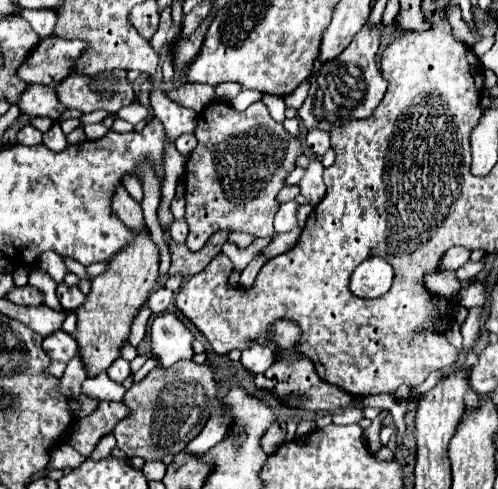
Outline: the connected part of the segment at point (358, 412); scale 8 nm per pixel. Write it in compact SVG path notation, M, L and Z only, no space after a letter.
M347 406L345 410L333 414L335 424L358 424L364 417L363 410L357 406Z

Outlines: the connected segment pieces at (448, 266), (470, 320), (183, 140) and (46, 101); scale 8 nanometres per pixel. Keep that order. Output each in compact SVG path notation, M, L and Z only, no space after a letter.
M449 248L443 256L441 256L441 264L439 264L439 268L441 270L457 270L461 264L465 264L467 260L469 260L469 250L465 250L465 248Z
M471 308L467 320L461 326L461 334L463 334L463 354L459 356L457 366L461 366L465 362L465 356L473 350L479 332L481 332L481 308Z
M181 134L181 136L175 140L175 146L177 146L177 150L179 150L181 156L189 158L189 156L193 154L195 146L197 146L197 138L195 138L195 134Z
M29 84L25 92L21 94L21 100L17 102L19 110L29 116L47 116L57 120L59 114L65 110L61 102L57 100L53 86L41 86L41 84Z

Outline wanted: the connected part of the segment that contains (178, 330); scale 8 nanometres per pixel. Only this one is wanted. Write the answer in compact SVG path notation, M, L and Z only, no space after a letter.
M166 312L151 324L151 354L161 360L161 366L171 366L179 360L191 360L193 334L175 314Z

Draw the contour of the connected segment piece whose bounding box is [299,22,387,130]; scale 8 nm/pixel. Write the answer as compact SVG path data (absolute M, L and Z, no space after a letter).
M383 22L363 24L361 32L353 36L351 44L339 54L339 58L321 66L321 70L317 72L317 76L309 86L309 94L303 106L299 108L299 118L303 120L303 126L307 130L309 128L331 130L337 124L349 124L351 120L367 118L377 108L387 90L387 82L383 80L375 62L383 30L385 30Z

